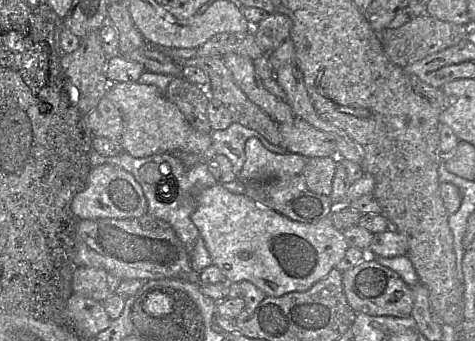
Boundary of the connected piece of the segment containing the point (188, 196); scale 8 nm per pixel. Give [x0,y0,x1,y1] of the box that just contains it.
[90,150,218,253]

